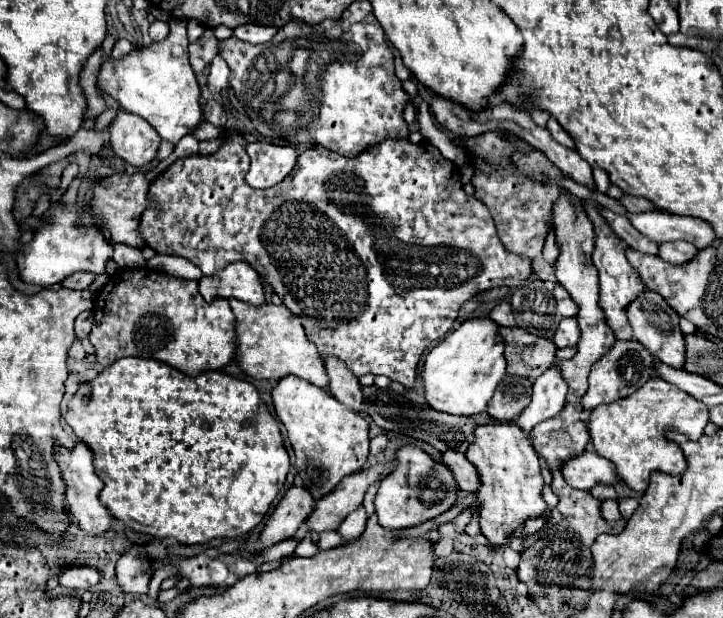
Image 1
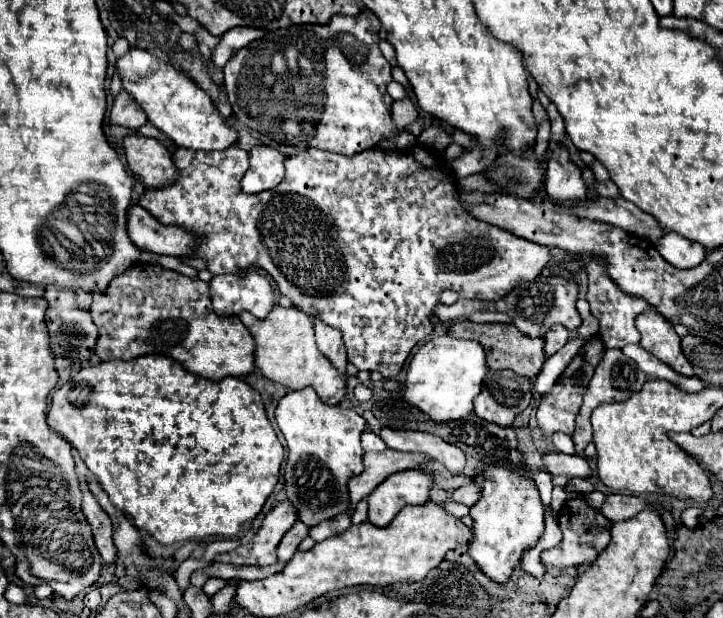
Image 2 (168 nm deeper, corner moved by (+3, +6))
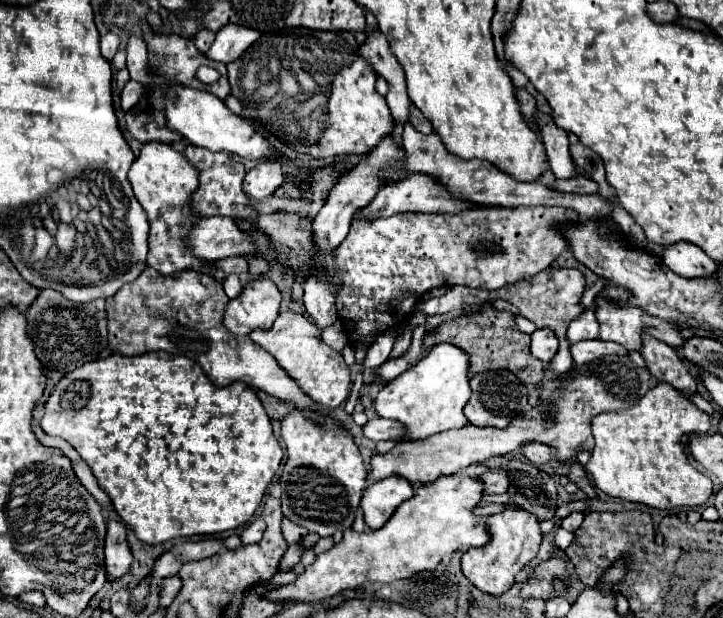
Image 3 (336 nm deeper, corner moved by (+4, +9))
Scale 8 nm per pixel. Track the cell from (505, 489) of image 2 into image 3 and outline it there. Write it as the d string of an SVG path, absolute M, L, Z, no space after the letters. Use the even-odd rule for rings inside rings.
M504 504L504 510L498 514L488 514L486 526L490 534L488 544L480 548L468 548L462 554L462 572L482 592L500 596L514 584L516 574L522 570L522 566L536 558L542 542L542 530L540 520L532 512L522 510L514 504Z

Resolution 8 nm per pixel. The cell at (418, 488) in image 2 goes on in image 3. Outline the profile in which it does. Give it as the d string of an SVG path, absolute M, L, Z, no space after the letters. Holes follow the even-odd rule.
M396 474L368 486L360 502L364 510L366 526L372 530L382 528L388 522L388 518L394 514L394 510L412 496L414 496L412 484Z

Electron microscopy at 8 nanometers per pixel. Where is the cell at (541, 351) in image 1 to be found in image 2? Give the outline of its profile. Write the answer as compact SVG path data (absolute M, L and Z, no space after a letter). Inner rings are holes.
M459 323L453 325L451 335L455 335L455 339L473 339L477 343L483 345L483 349L487 351L487 367L493 371L503 371L503 369L511 369L517 375L529 377L533 379L535 375L539 375L541 367L543 367L543 339L541 337L527 337L523 335L515 325L505 325L505 323Z

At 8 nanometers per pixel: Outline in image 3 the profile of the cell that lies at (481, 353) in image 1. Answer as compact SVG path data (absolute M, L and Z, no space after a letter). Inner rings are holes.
M440 342L428 348L426 356L388 382L376 396L374 408L382 418L392 418L408 428L410 440L422 440L432 434L462 428L468 424L462 408L472 396L470 388L470 356L466 350Z

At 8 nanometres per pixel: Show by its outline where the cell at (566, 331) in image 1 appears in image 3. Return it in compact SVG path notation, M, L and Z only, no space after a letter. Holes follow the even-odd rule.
M550 328L536 330L532 334L532 346L530 346L530 350L532 350L532 354L538 360L550 362L552 356L556 354L556 350L558 350L558 336Z

